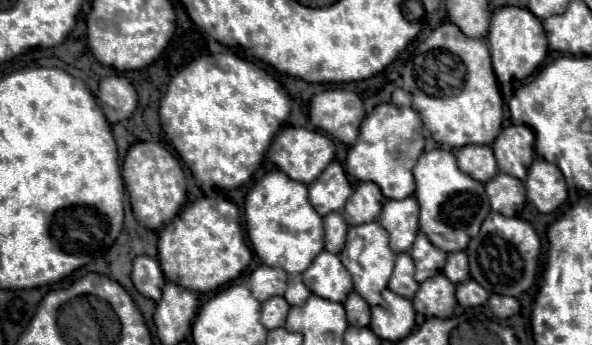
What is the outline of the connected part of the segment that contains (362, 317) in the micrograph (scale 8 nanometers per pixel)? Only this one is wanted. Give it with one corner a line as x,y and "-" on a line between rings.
351,292
347,296
347,300
343,302
345,310
347,310
347,320
351,326
355,328
365,328
371,320
371,308
369,304
357,294
357,292

